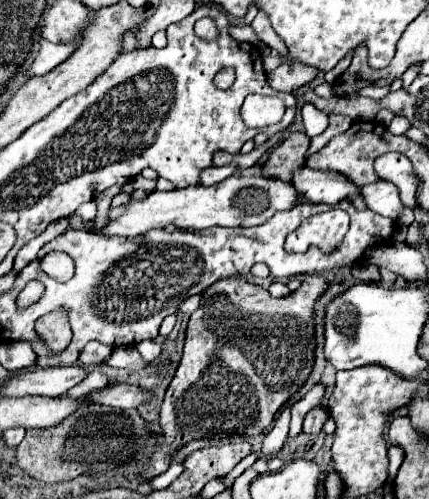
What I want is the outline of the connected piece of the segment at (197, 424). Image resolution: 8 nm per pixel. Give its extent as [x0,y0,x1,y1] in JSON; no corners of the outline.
[140,274,330,482]

